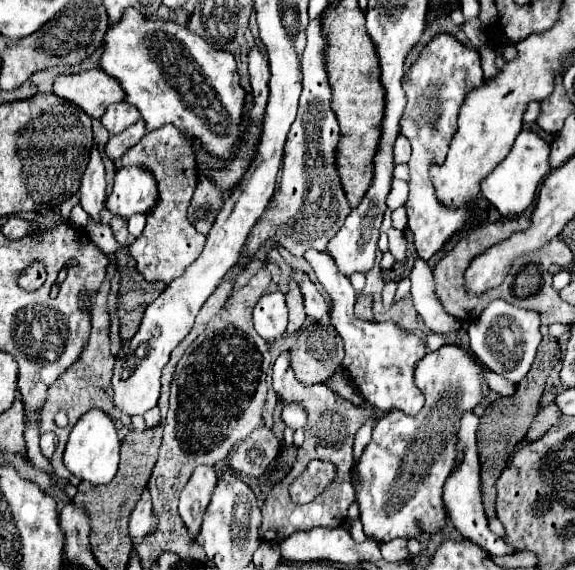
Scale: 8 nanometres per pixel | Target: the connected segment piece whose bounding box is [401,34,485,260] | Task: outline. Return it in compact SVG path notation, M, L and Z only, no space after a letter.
M439 34L431 44L423 48L417 62L411 66L403 80L403 88L407 94L407 108L401 122L401 134L411 140L413 154L409 160L409 198L405 202L407 210L407 226L413 232L413 244L421 258L429 260L443 244L465 224L469 210L445 210L439 206L433 184L429 178L429 164L443 164L449 151L449 142L457 132L457 116L459 108L465 102L465 96L483 86L483 68L477 50L465 48L461 42L451 38L449 34Z

